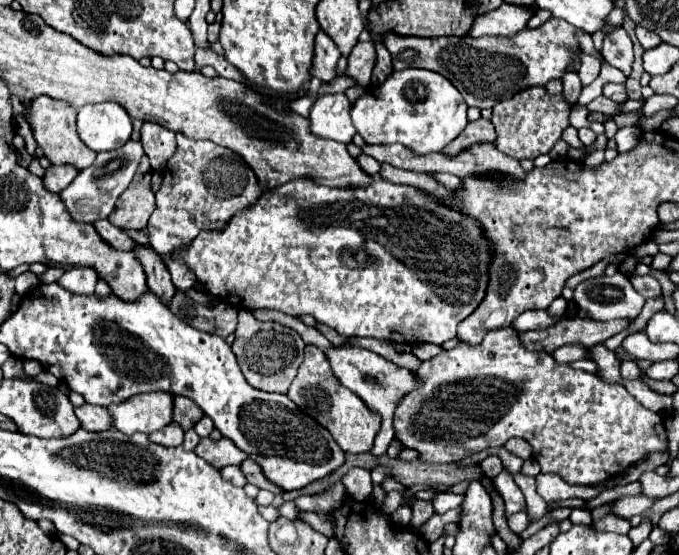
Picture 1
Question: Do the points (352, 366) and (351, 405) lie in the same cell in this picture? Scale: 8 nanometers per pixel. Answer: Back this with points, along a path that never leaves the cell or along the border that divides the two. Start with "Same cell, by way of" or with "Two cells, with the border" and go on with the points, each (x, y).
Two cells, with the border (326, 358), (326, 361), (329, 361), (333, 376), (341, 383), (341, 386), (352, 390), (361, 400), (365, 401), (365, 404), (371, 410), (378, 413)

